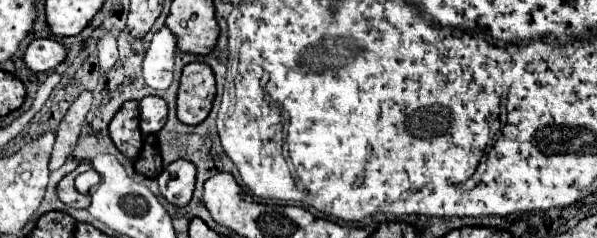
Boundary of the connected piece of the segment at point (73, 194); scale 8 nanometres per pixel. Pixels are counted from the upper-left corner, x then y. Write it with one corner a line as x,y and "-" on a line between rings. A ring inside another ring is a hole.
80,164
74,172
70,172
68,176
64,176
56,188
56,196
60,202
64,202
66,206
72,206
72,208
88,208
90,206
90,196
84,196
80,192
76,192
74,188
74,178
86,170
90,170
92,166
90,164

